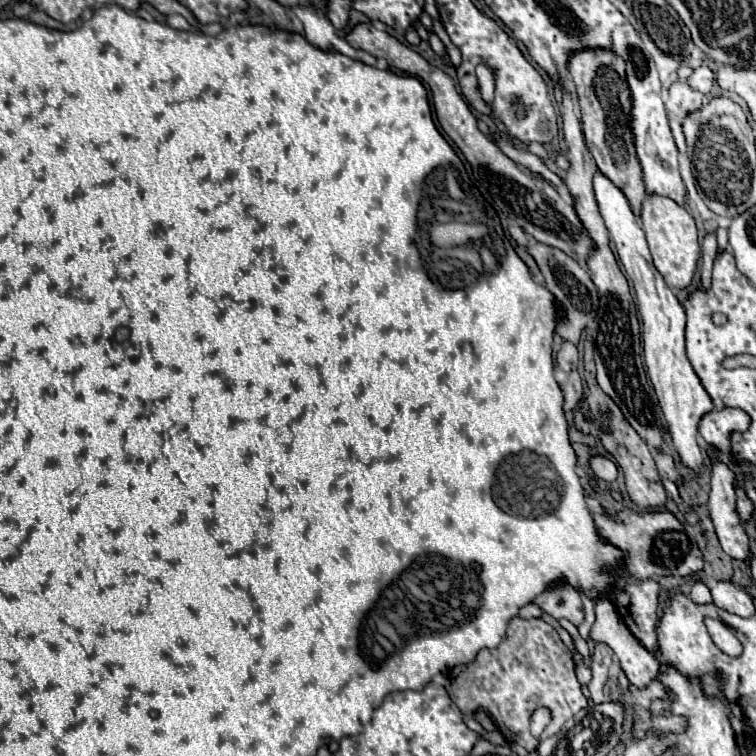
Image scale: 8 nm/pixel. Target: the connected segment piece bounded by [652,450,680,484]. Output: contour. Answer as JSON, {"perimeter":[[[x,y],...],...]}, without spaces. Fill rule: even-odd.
{"perimeter":[[[652,450],[652,454],[654,454],[654,462],[656,462],[658,474],[660,474],[662,478],[670,478],[670,480],[674,480],[674,482],[678,484],[680,478],[678,478],[676,464],[674,464],[672,456],[670,456],[668,452],[664,452],[664,450]]]}

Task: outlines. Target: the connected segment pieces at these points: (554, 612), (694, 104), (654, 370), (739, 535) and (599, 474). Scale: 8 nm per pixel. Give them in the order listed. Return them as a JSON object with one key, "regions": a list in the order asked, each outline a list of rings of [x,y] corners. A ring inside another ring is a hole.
{"regions":[[[[564,578],[550,584],[540,596],[534,598],[534,604],[540,606],[542,612],[560,620],[566,618],[574,626],[580,626],[584,620],[582,600],[575,588],[572,588]]],[[[684,80],[672,84],[672,88],[668,90],[666,98],[668,98],[666,110],[676,114],[676,116],[680,116],[680,118],[700,110],[702,102],[704,102],[704,96],[700,92],[694,92],[692,88],[686,88]]],[[[596,174],[594,178],[594,192],[596,192],[596,200],[598,200],[600,214],[604,218],[604,224],[618,250],[620,262],[624,264],[626,274],[632,280],[634,290],[636,290],[638,314],[644,326],[644,364],[646,364],[650,382],[654,386],[654,392],[658,396],[660,410],[668,422],[668,432],[672,436],[680,462],[686,468],[700,474],[704,468],[704,460],[702,460],[702,452],[696,442],[698,422],[704,414],[708,414],[714,408],[714,404],[708,392],[702,388],[702,382],[698,380],[684,352],[684,328],[686,328],[684,308],[680,306],[672,290],[666,288],[666,282],[662,280],[662,276],[658,276],[658,270],[652,264],[652,256],[650,256],[644,232],[642,232],[640,218],[634,216],[622,192],[614,188],[614,184],[610,184],[610,180],[606,180],[606,176],[602,174]]],[[[728,466],[726,472],[718,470],[712,474],[708,510],[724,552],[740,562],[750,558],[750,542],[744,524],[736,512],[734,472]]],[[[594,456],[594,458],[590,460],[590,464],[592,464],[592,472],[594,472],[596,478],[600,478],[600,480],[604,480],[604,482],[616,480],[618,470],[616,470],[616,464],[614,464],[614,462],[610,462],[610,460],[602,458],[602,456]]]]}

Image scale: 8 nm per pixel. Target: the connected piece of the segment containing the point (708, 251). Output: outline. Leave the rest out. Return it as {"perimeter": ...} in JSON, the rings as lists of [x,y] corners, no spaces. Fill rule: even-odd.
{"perimeter":[[[706,234],[704,244],[702,244],[702,274],[700,274],[704,290],[710,290],[714,258],[716,258],[716,236],[714,234]]]}

